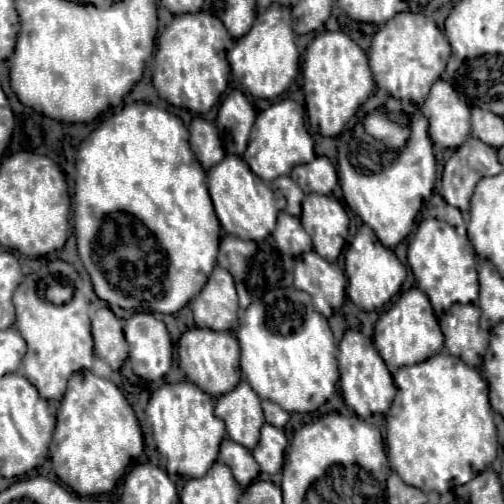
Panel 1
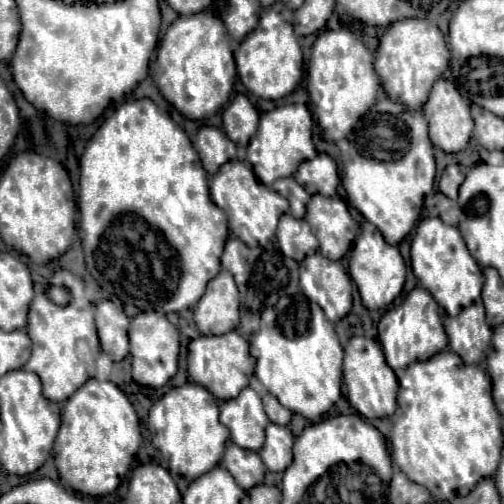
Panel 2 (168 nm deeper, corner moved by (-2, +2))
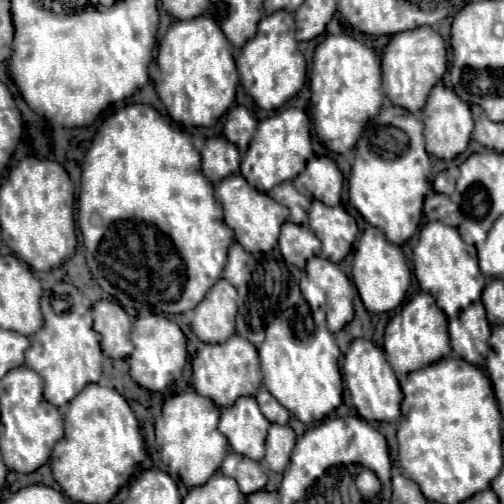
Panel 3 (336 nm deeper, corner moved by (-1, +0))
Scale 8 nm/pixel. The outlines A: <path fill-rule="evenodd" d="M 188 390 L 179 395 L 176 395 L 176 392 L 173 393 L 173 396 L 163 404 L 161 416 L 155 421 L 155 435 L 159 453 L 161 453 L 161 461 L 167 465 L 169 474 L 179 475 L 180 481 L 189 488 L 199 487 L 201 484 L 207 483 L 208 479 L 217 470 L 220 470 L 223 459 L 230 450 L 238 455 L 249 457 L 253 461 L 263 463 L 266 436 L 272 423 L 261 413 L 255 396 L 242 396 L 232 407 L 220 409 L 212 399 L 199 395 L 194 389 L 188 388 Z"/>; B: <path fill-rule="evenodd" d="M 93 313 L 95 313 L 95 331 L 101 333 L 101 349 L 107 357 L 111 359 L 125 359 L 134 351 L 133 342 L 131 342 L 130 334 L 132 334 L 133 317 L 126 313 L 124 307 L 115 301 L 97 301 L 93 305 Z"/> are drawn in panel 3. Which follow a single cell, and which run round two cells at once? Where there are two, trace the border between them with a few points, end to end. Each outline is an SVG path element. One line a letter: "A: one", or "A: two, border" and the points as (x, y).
A: two, border (221, 409), (217, 427), (227, 440), (230, 449)
B: one

